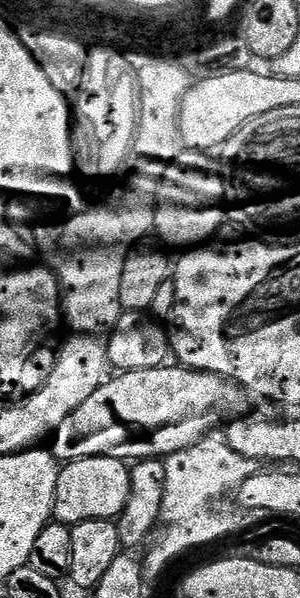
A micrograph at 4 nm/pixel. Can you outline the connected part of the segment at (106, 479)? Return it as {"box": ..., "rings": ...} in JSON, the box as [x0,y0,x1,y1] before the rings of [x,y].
{"box":[54,456,131,526],"rings":[[[94,456],[64,463],[55,487],[54,519],[74,526],[90,520],[115,520],[125,510],[130,496],[131,468],[117,458]]]}

